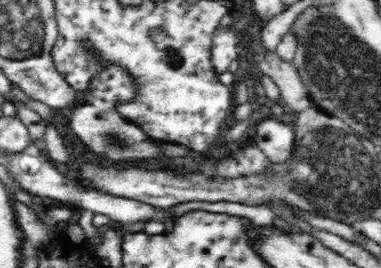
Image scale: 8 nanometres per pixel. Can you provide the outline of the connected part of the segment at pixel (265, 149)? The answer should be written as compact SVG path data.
M264 118L256 126L256 138L254 141L258 148L270 158L272 162L288 162L292 156L295 129L288 124L274 120L274 118Z

